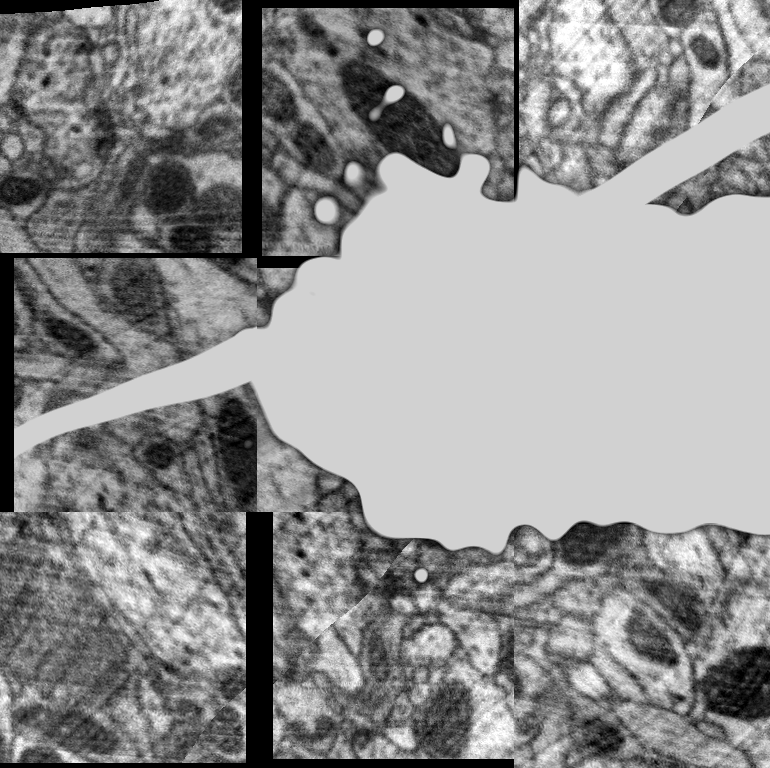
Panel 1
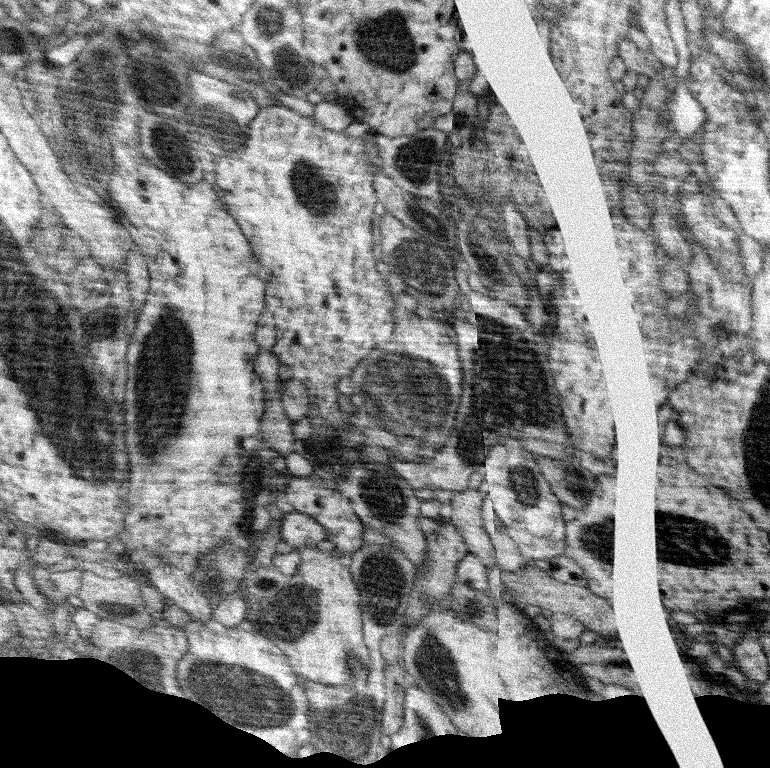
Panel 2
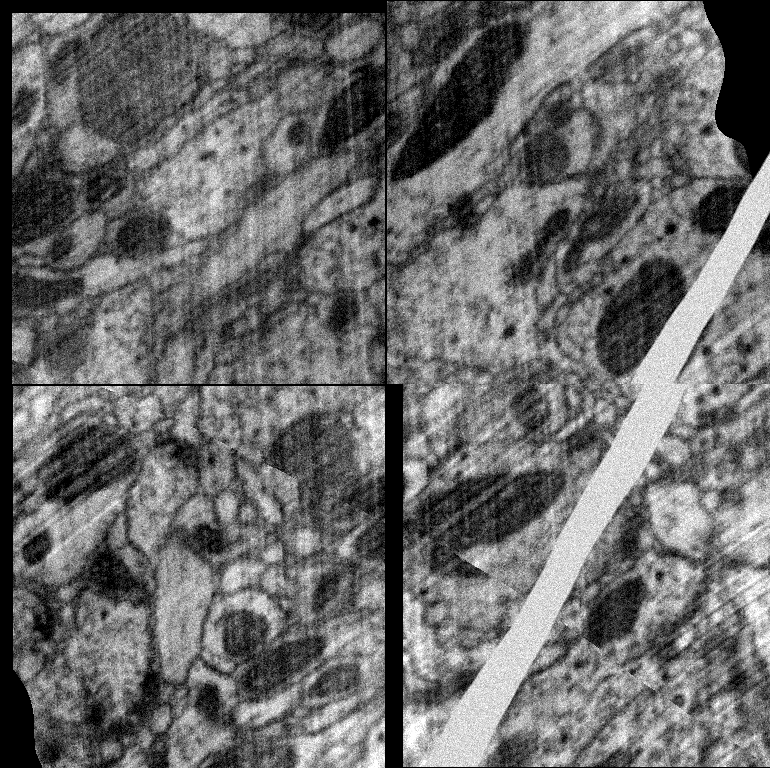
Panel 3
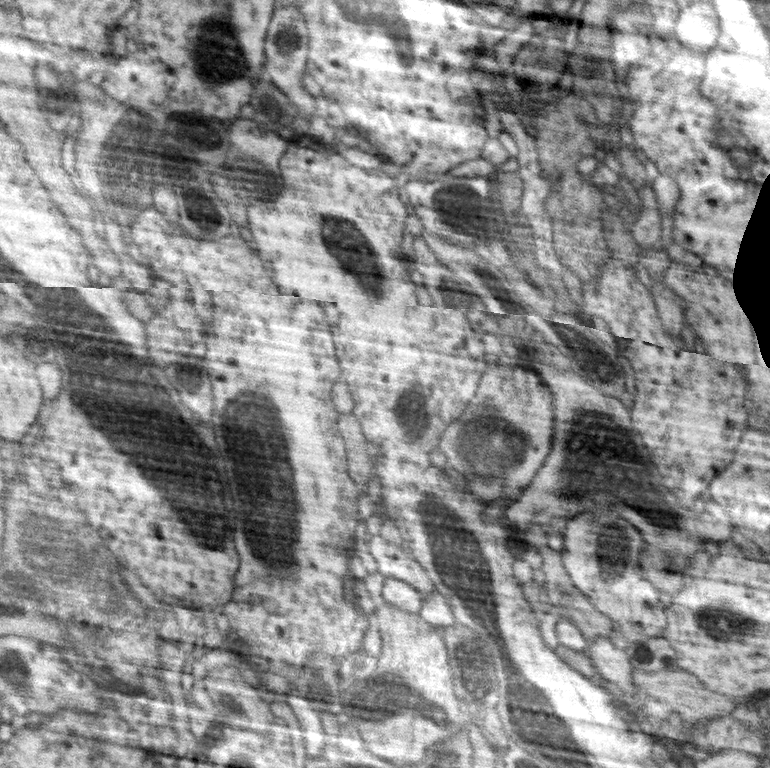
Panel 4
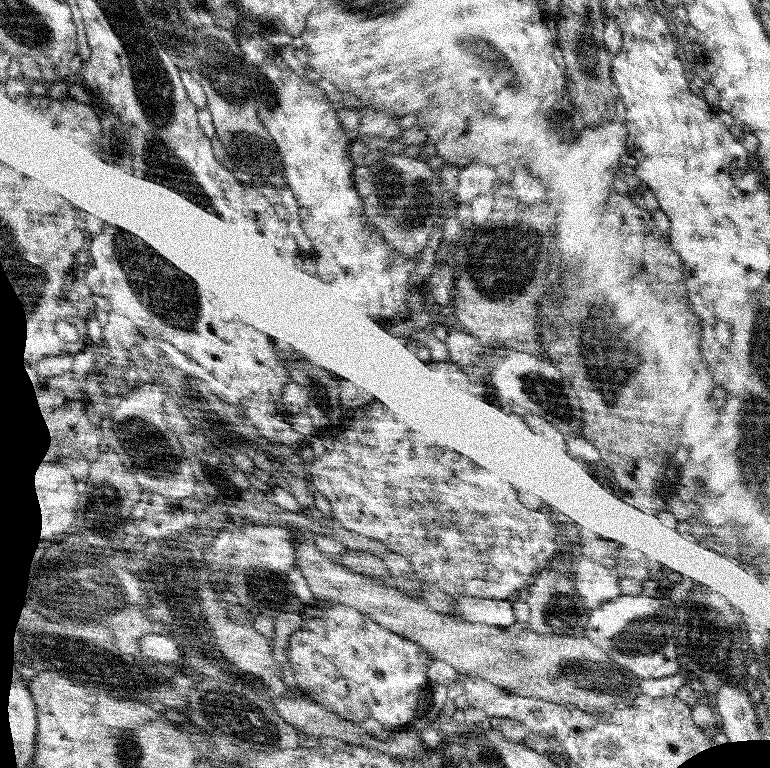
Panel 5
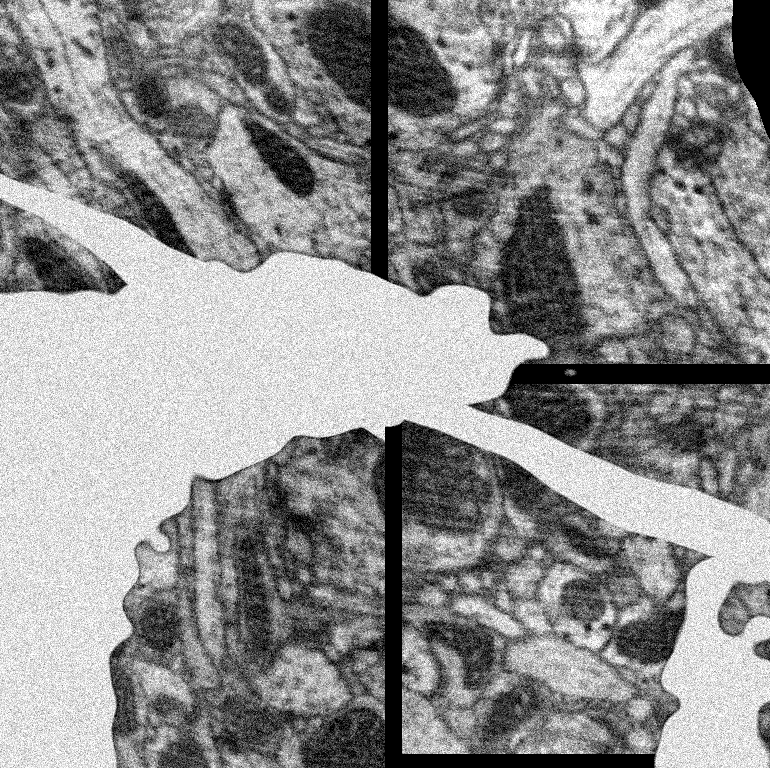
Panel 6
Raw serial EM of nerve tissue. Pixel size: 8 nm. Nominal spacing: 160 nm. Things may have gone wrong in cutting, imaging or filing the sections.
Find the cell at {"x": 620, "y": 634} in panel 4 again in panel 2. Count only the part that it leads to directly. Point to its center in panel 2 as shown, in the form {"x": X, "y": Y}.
{"x": 512, "y": 479}

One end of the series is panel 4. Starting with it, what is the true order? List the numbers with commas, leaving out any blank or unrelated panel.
4, 2, 1, 6, 3, 5

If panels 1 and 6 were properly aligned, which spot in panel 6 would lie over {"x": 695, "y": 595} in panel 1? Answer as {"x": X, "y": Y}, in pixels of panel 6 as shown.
{"x": 644, "y": 557}

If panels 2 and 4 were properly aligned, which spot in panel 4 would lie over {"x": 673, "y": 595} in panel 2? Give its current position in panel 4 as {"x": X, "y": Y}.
{"x": 717, "y": 683}

